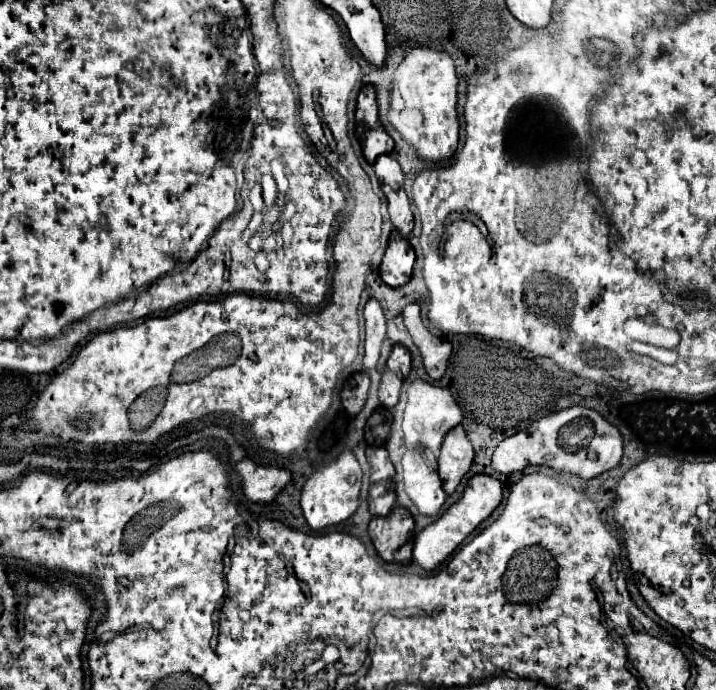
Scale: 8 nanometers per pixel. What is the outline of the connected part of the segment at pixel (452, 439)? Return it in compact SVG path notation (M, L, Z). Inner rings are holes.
M456 425L444 437L440 455L438 455L438 475L442 479L442 487L448 495L454 493L460 479L466 475L474 459L472 443L468 441L462 425Z

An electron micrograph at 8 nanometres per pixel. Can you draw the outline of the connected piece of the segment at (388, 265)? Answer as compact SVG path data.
M394 229L388 247L384 253L384 259L380 263L380 277L390 287L400 287L410 281L412 265L414 265L414 249L412 245Z

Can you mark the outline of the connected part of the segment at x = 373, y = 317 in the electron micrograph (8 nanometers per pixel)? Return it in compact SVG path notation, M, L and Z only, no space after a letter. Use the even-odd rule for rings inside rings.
M368 299L364 307L364 319L366 319L366 341L364 341L364 367L372 369L378 363L380 357L380 345L386 335L386 319L382 313L382 307L376 299Z

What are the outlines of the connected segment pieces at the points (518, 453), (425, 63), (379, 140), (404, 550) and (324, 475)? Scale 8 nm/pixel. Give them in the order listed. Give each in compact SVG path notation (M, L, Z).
M574 405L536 421L536 428L506 437L494 451L492 467L498 473L514 473L528 465L546 465L556 473L570 473L580 479L592 479L604 471L614 469L622 459L622 449L624 441L614 425L610 425L600 413Z
M408 47L406 57L396 67L396 81L406 109L422 111L422 125L400 125L402 137L414 145L416 153L424 161L442 161L450 157L458 145L458 111L456 111L456 85L454 61L448 53L428 47Z
M364 85L358 95L356 105L356 135L362 143L364 157L368 163L374 163L374 159L382 153L390 153L394 149L392 137L386 133L378 119L378 105L374 97L374 87Z
M392 507L386 517L372 517L368 533L378 555L388 563L406 565L412 561L414 519L408 509Z
M342 451L332 463L316 469L304 483L302 487L302 511L308 521L308 525L316 529L324 529L328 525L336 525L346 521L358 507L358 493L360 493L360 483L362 483L362 469L352 455L352 451Z

